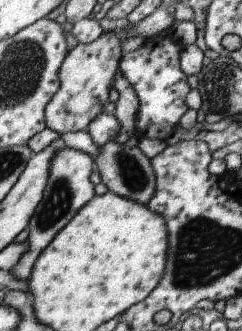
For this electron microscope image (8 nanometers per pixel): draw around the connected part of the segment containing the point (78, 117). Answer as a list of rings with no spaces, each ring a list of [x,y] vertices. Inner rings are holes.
[[[111,30],[102,32],[89,44],[77,43],[66,52],[57,72],[59,88],[45,106],[44,119],[47,128],[59,136],[69,132],[85,131],[91,120],[102,113],[102,105],[108,102],[109,90],[113,87],[121,47],[115,31]]]

